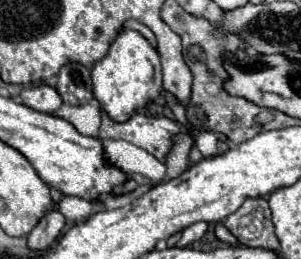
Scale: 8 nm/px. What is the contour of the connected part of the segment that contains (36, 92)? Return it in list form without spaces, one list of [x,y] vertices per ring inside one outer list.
[[[33,85],[21,91],[21,101],[41,113],[51,113],[55,109],[61,107],[61,97],[57,95],[57,91],[49,85]]]

